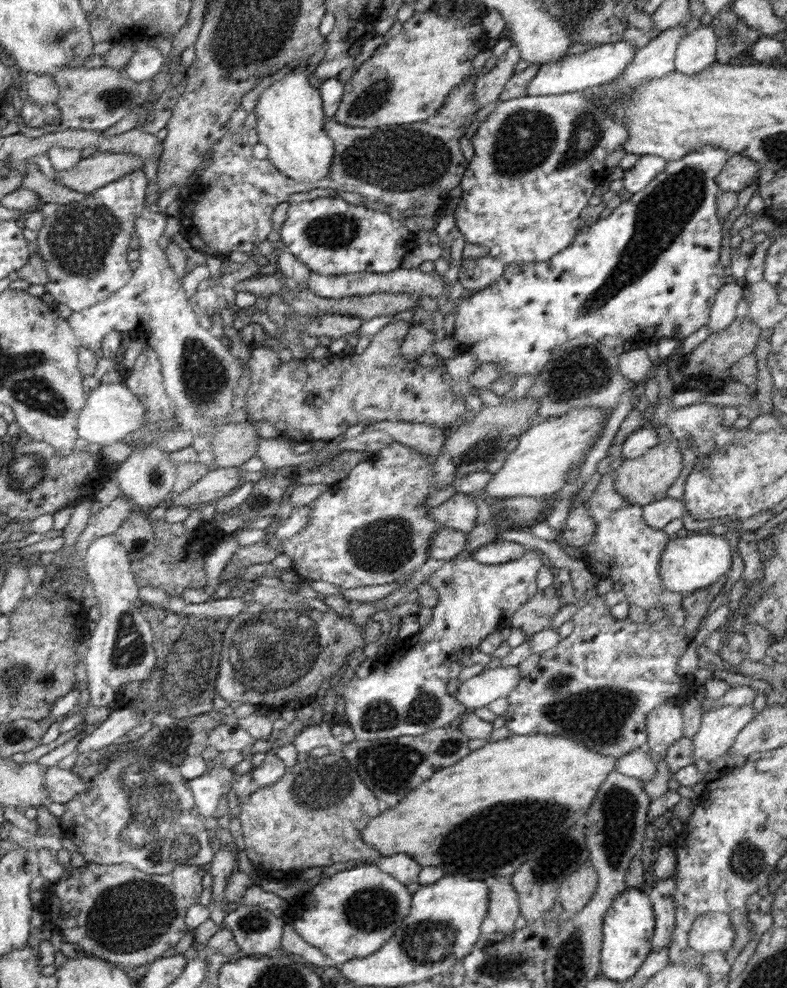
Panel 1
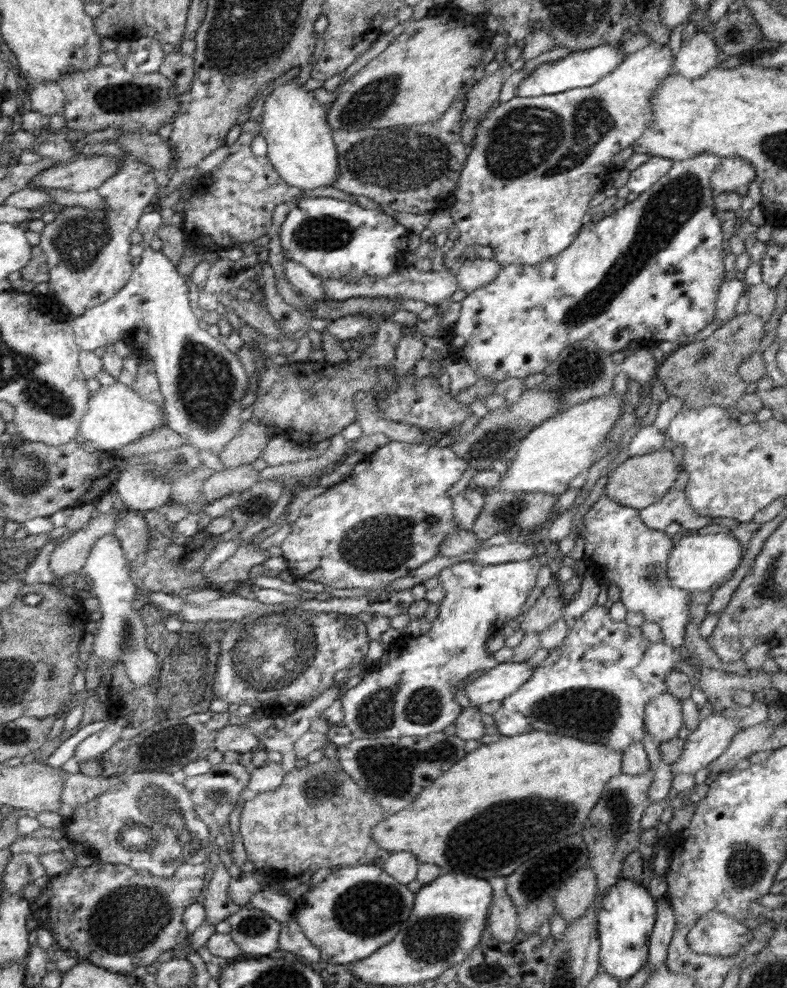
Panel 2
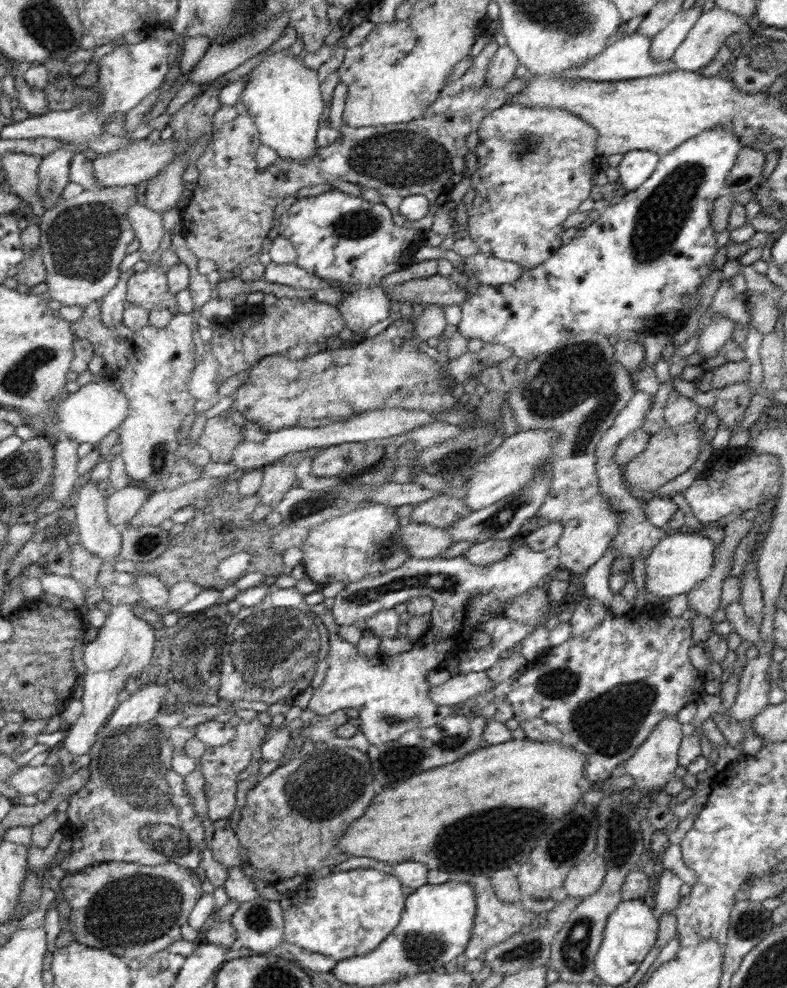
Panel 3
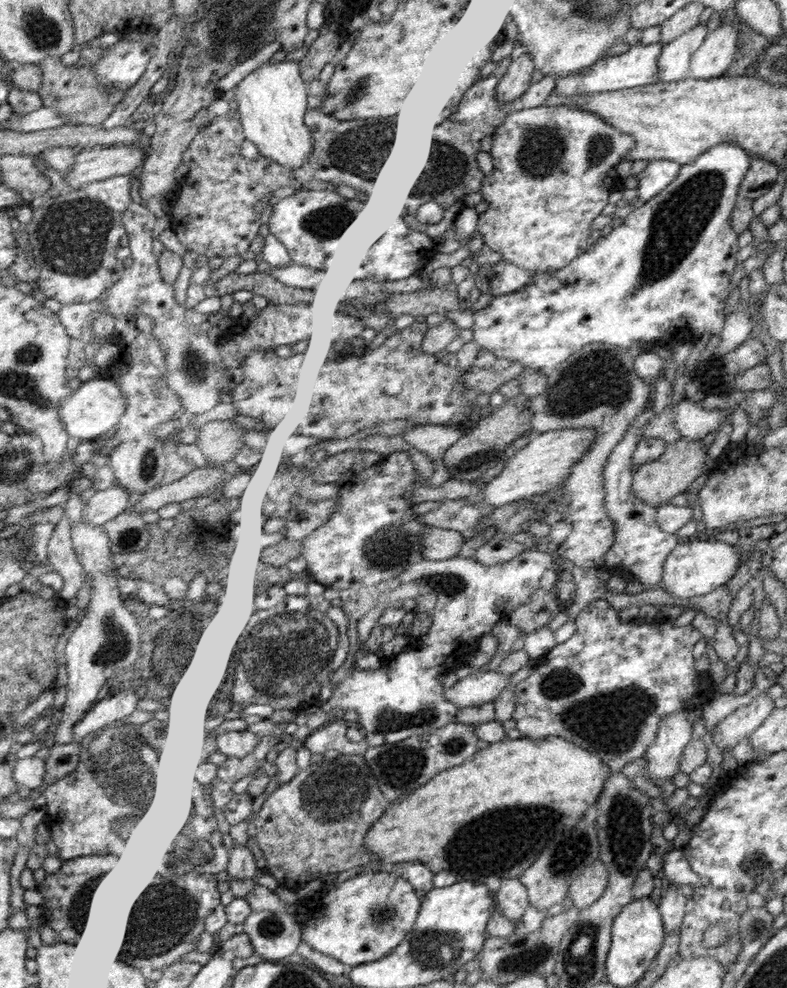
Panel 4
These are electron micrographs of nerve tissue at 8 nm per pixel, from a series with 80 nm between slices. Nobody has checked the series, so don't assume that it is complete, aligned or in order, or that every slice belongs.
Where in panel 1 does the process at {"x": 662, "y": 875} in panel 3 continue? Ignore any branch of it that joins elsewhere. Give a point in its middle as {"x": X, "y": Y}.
{"x": 665, "y": 908}

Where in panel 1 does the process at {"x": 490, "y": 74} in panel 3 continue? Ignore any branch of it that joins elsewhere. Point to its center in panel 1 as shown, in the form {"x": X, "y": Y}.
{"x": 487, "y": 88}

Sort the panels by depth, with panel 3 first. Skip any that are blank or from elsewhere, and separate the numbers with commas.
3, 4, 1, 2

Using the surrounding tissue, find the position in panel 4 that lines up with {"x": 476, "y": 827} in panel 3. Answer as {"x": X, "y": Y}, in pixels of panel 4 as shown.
{"x": 483, "y": 830}

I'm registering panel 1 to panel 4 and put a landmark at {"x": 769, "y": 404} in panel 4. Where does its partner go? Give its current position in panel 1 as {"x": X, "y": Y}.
{"x": 754, "y": 397}

